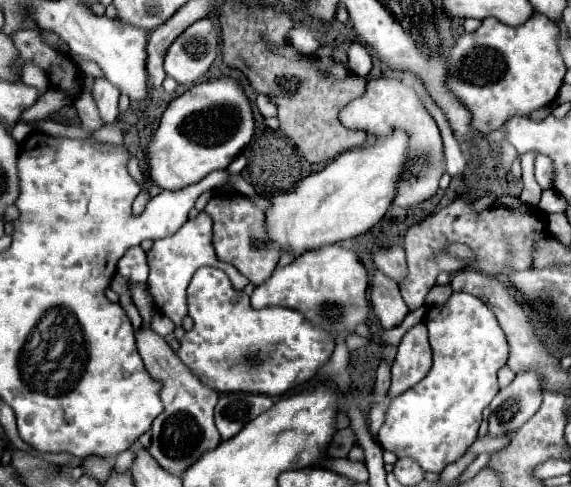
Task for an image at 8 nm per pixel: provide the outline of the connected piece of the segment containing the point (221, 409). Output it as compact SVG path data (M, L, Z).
M234 392L220 396L216 406L216 428L222 440L236 436L250 420L258 418L270 406L272 406L272 398L262 394Z

